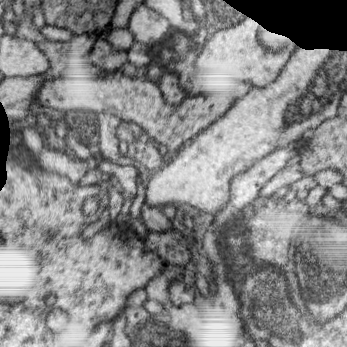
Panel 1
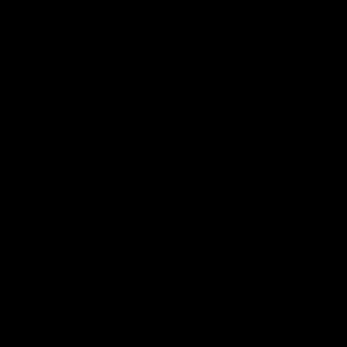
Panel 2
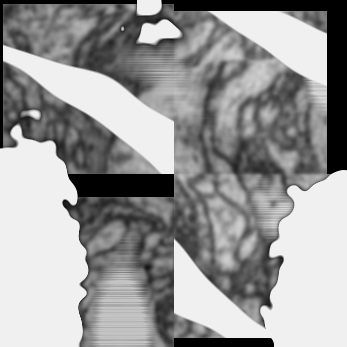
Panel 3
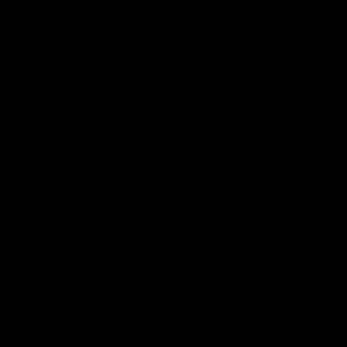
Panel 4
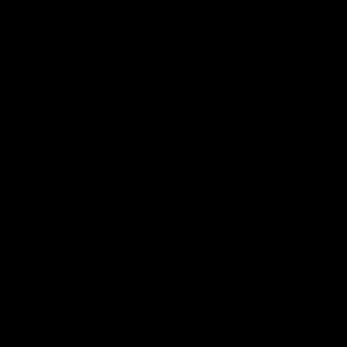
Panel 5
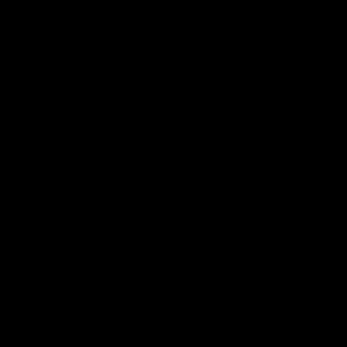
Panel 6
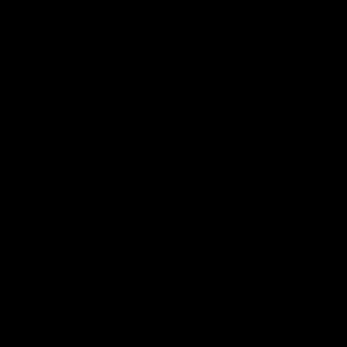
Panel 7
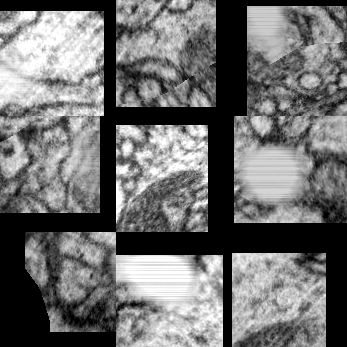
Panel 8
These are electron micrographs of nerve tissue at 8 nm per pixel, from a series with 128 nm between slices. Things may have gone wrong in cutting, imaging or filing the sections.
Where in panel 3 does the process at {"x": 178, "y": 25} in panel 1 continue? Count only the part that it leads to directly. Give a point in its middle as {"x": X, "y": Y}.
{"x": 230, "y": 186}

